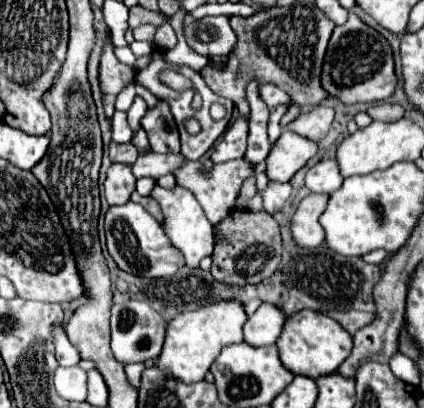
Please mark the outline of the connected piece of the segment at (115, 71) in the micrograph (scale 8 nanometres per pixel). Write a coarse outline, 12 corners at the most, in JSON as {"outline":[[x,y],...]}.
{"outline":[[107,36],[99,62],[99,88],[107,120],[117,94],[135,78],[133,66],[117,60]]}

